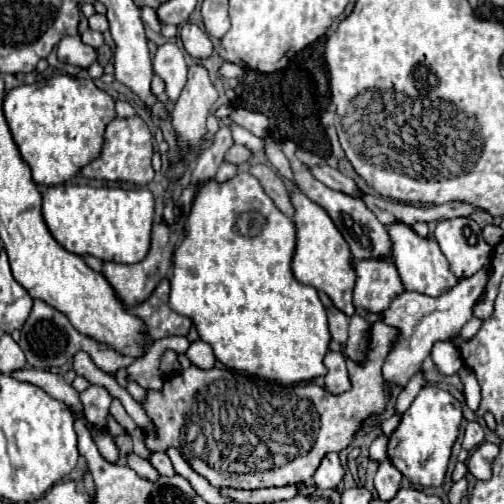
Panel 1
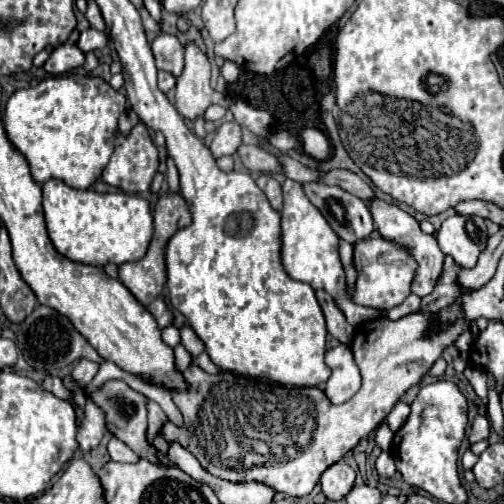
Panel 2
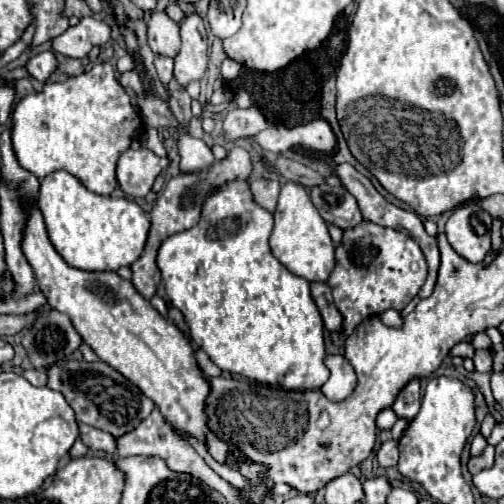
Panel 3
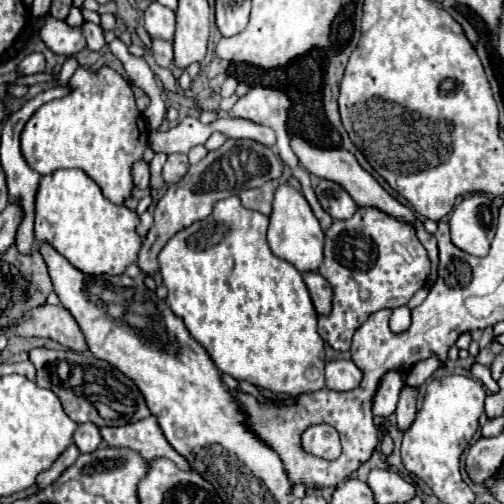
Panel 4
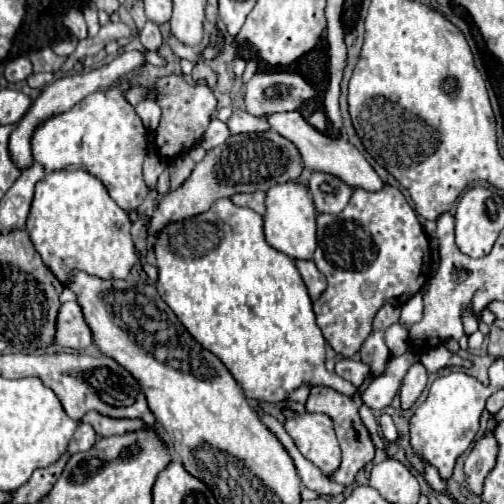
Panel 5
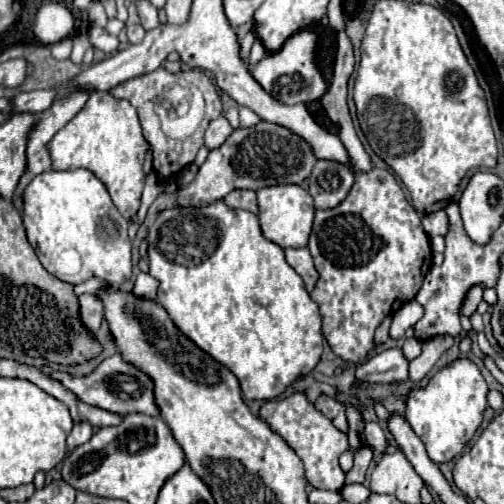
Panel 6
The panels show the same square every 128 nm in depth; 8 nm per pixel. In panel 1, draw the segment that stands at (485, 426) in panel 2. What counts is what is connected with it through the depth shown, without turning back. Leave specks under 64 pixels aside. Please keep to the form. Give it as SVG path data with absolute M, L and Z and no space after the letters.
M468 422L466 426L466 432L464 432L464 440L462 440L462 446L466 450L470 448L478 448L480 444L484 442L484 426L480 422Z

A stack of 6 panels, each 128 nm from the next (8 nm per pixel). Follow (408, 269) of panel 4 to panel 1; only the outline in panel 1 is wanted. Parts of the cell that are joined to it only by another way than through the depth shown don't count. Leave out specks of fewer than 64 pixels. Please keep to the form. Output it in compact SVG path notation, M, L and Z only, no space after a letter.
M368 258L356 262L354 304L372 312L384 312L396 296L404 292L396 264L388 258Z

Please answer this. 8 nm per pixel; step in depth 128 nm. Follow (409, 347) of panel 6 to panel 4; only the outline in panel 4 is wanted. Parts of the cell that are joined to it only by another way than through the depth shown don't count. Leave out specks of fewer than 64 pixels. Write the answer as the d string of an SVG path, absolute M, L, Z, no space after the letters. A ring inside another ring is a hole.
M230 196L226 200L220 200L214 204L214 210L208 218L194 222L192 226L176 232L168 244L162 248L158 262L160 262L160 272L162 272L162 282L168 288L168 304L172 308L172 312L176 316L180 316L188 328L188 332L206 348L206 352L210 354L210 358L214 360L214 364L220 368L220 372L230 374L236 380L246 380L262 390L270 390L274 394L286 394L286 396L300 396L306 392L316 392L320 388L324 388L326 384L326 376L324 376L324 340L318 336L316 332L316 310L312 306L308 288L302 280L302 274L286 260L278 258L272 254L272 250L268 248L266 242L266 228L268 228L268 218L256 210L248 210L240 204L238 196ZM388 370L382 376L374 396L374 416L388 418L396 410L396 402L402 386L404 386L404 374L400 370Z

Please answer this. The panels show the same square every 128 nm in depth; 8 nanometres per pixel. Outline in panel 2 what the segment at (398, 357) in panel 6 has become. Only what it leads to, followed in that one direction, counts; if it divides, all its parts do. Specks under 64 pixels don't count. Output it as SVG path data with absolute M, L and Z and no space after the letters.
M340 344L326 352L326 364L332 370L332 376L326 382L326 396L332 404L342 404L350 400L360 388L360 370L352 358L352 350L346 344Z

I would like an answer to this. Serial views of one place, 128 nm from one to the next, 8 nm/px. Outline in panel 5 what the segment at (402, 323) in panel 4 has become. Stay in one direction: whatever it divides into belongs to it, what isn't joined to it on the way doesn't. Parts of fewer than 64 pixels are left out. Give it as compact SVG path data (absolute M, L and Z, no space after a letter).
M392 324L386 330L386 344L388 344L392 356L404 354L408 348L408 328L402 324Z

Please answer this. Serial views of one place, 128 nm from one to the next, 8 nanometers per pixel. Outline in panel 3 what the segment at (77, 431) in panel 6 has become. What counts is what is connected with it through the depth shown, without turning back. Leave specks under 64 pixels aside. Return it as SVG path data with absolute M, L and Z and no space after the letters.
M78 424L80 426L80 440L94 452L94 450L104 450L108 454L116 452L116 440L108 432L100 432L96 428L88 428L88 424Z

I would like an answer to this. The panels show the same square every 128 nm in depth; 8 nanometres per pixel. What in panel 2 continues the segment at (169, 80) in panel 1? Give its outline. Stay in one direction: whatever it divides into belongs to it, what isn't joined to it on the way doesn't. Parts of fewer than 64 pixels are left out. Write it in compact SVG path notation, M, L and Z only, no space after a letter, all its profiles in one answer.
M160 32L152 42L152 52L154 52L154 58L156 58L158 70L172 72L174 76L178 76L182 72L182 68L184 68L184 48L174 34Z

